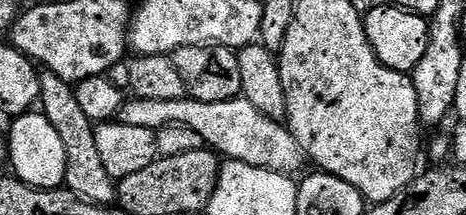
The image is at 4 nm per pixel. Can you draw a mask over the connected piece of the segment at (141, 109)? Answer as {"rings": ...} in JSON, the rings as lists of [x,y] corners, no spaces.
{"rings":[[[129,98],[121,107],[119,120],[127,126],[143,126],[154,130],[167,126],[187,126],[187,130],[195,130],[205,145],[225,160],[247,162],[247,166],[263,170],[297,174],[307,164],[305,152],[297,145],[288,127],[282,121],[259,114],[259,110],[255,110],[255,106],[243,98],[227,102],[199,102],[192,98],[175,102],[151,102]]]}

